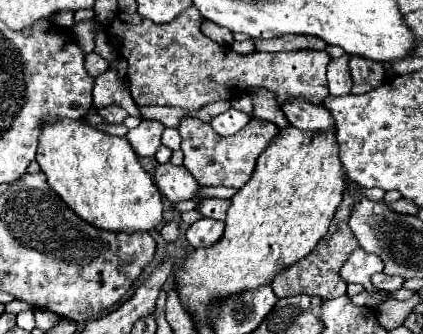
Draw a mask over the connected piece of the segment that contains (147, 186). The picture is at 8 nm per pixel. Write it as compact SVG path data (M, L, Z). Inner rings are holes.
M65 119L55 125L43 127L39 135L37 163L41 165L41 171L47 175L49 187L65 201L65 205L97 229L133 235L133 233L149 233L161 223L163 201L159 189L155 187L151 175L145 169L141 169L137 155L125 137L111 137L93 127L85 127L83 121Z

